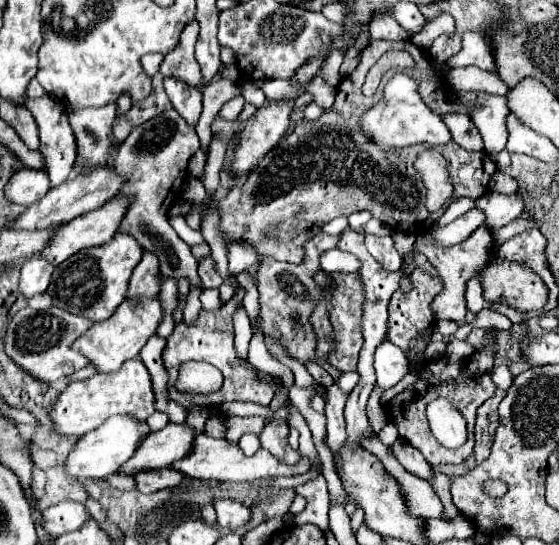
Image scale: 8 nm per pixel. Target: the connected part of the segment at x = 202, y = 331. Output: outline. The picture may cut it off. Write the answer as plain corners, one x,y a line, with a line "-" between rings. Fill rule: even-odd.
244,289
238,291
238,297
236,299
230,299
226,305
222,305
220,309
214,309
214,311
200,311
198,313
198,319
196,323
192,325
186,325
184,321
180,321
172,335
166,339
166,347
164,347
164,353
162,353
162,361
164,361
164,367
168,371
168,393
170,393
170,399
174,399
178,405
182,407
218,407
226,401
254,401
258,405
264,405
268,407
270,405
270,399
272,399
272,393
274,393
274,385
266,385
266,383
260,383
254,375
254,371
242,361
238,359
236,351
234,351
234,327
232,327
232,313
236,309
236,305
242,301
244,297
-
186,361
206,361
206,363
212,363
216,365
216,369
220,369
220,373
224,375
224,385
218,393
214,395
208,395
208,397
190,397
190,395
182,395
178,391
172,391
172,385
174,385
174,379
178,377
178,367

